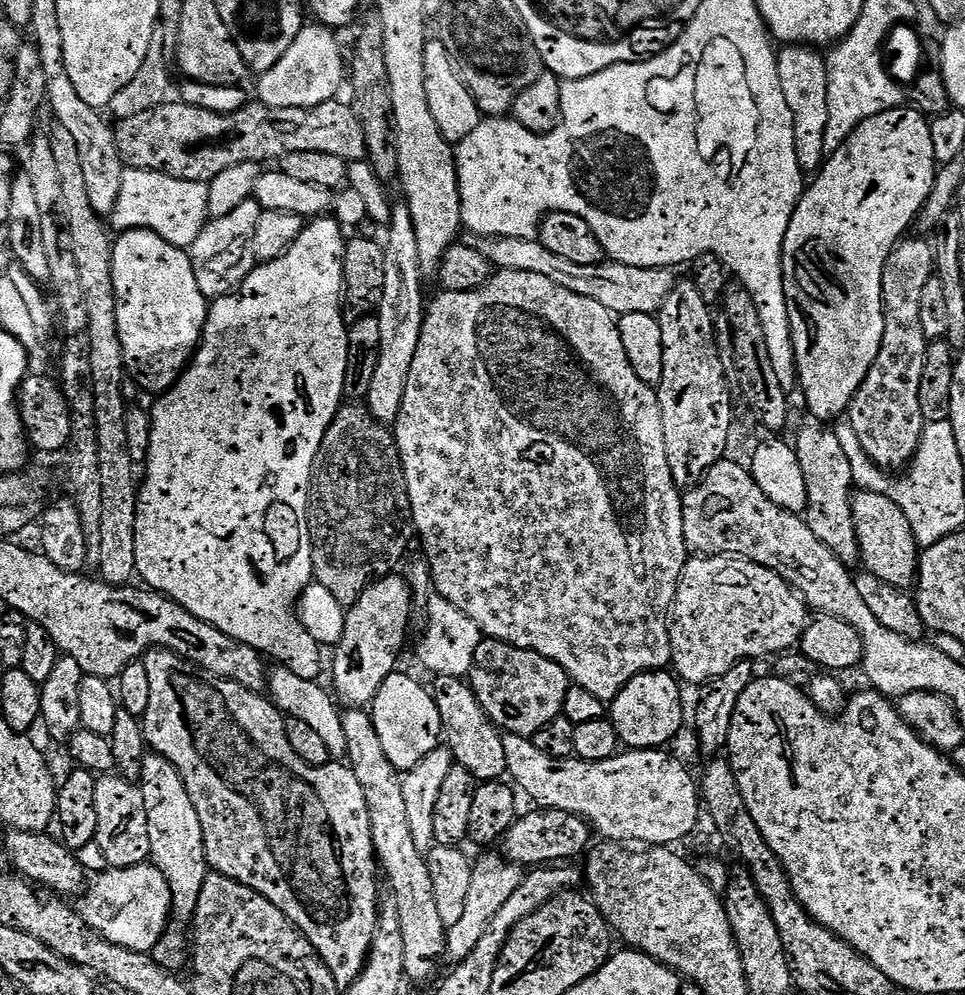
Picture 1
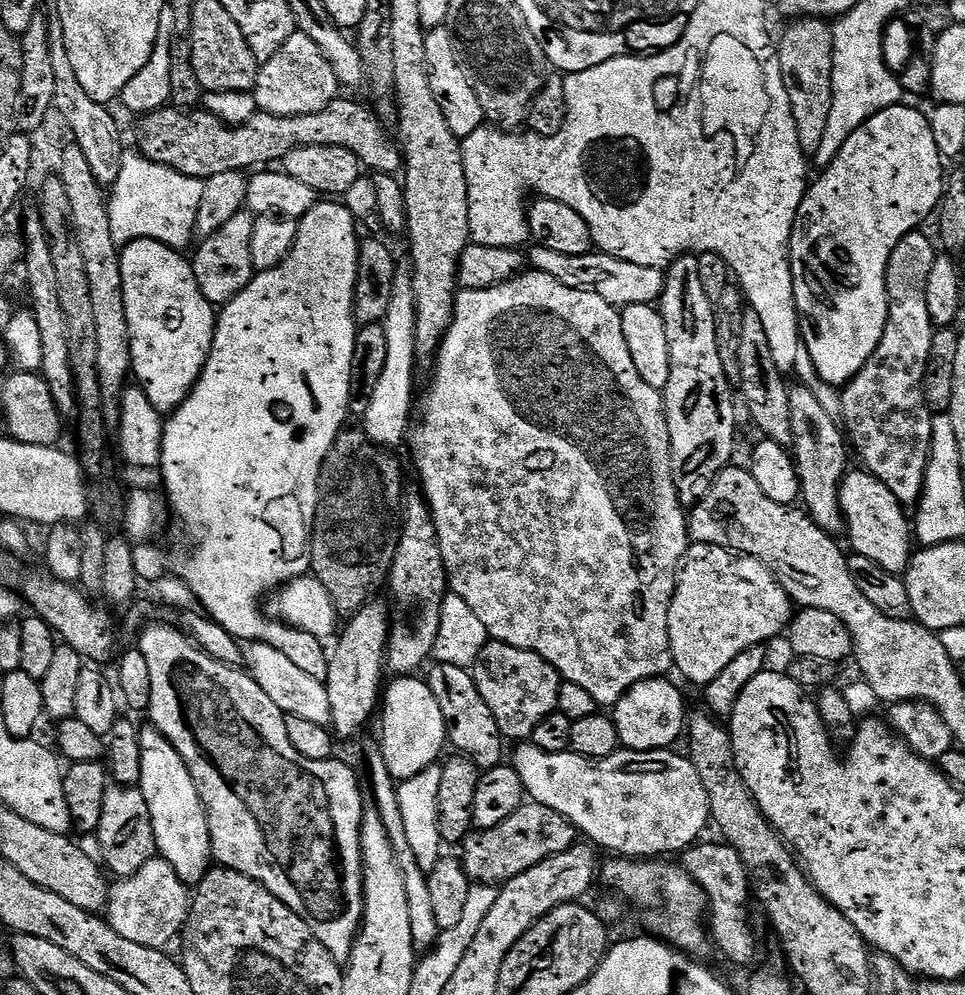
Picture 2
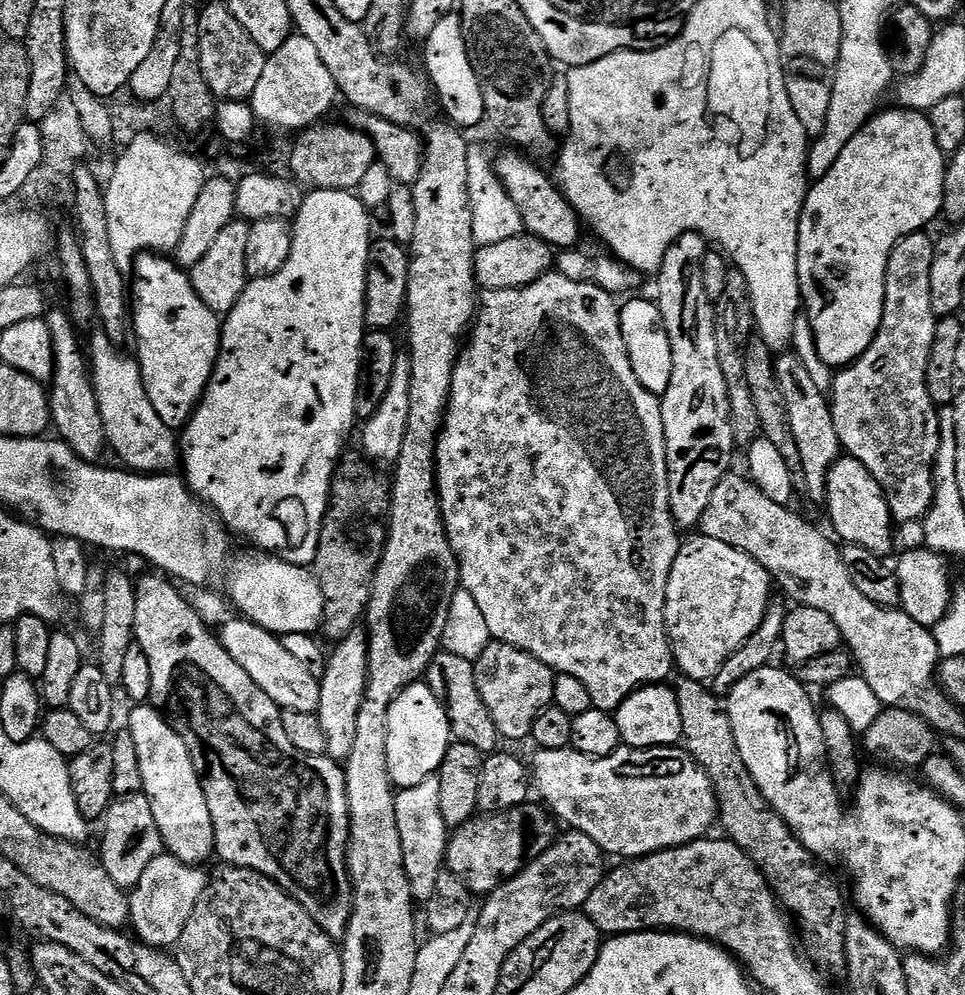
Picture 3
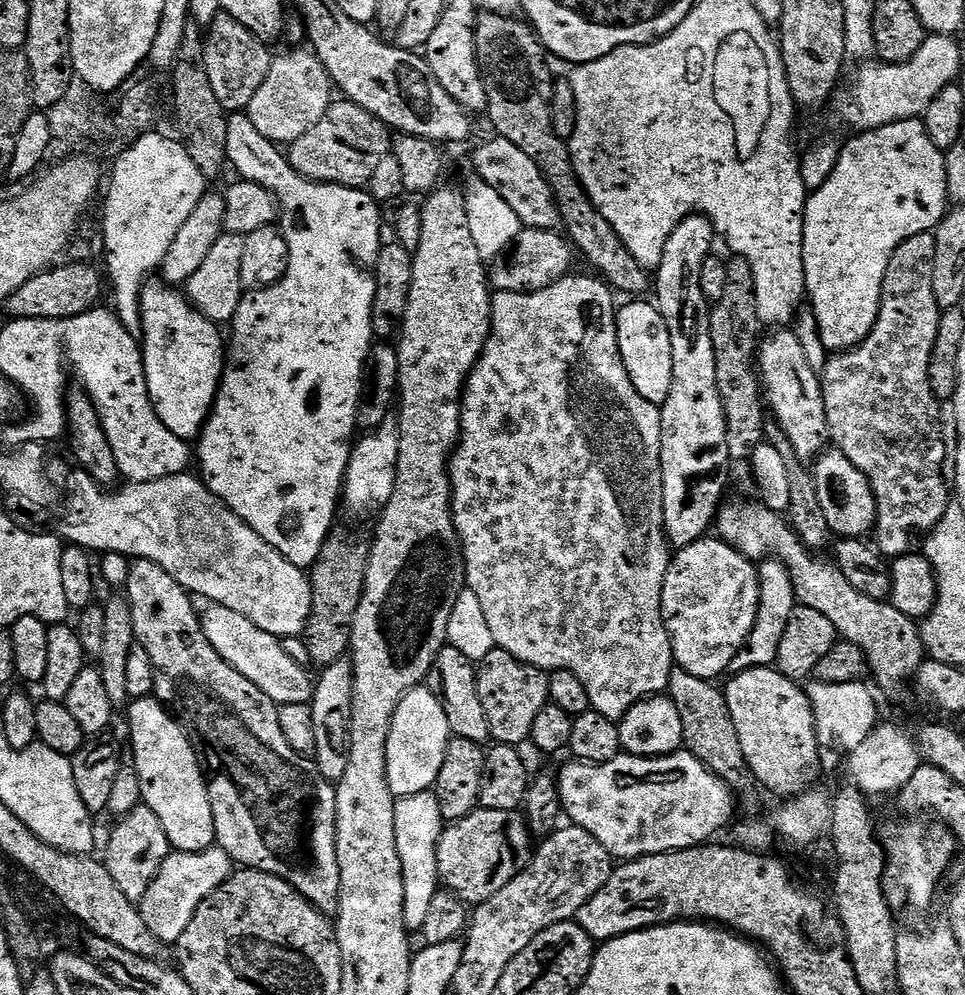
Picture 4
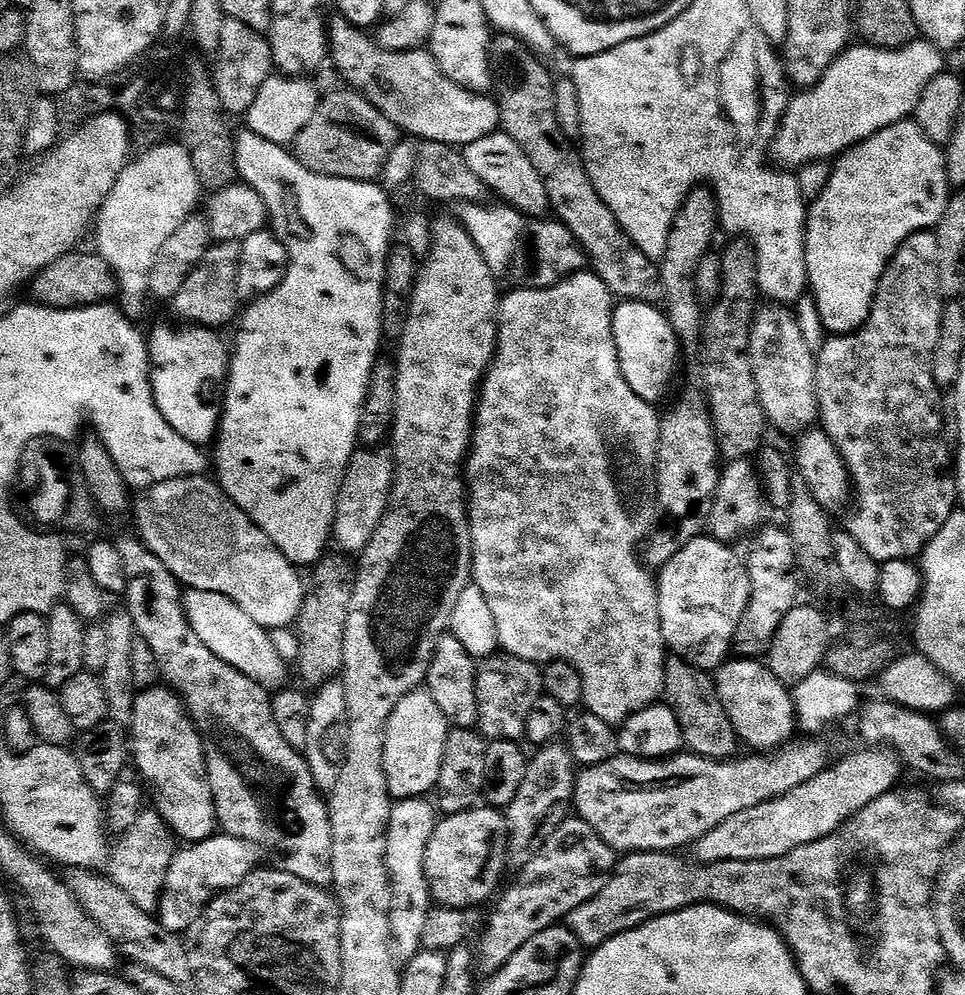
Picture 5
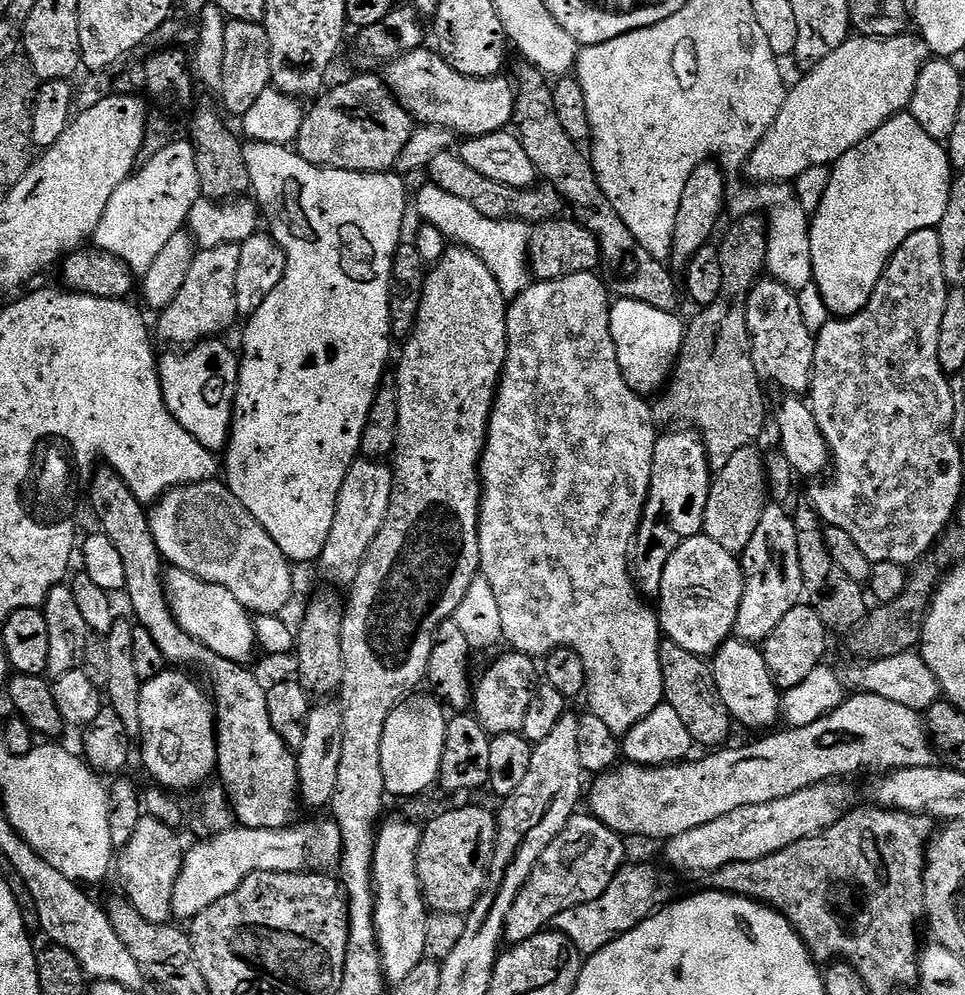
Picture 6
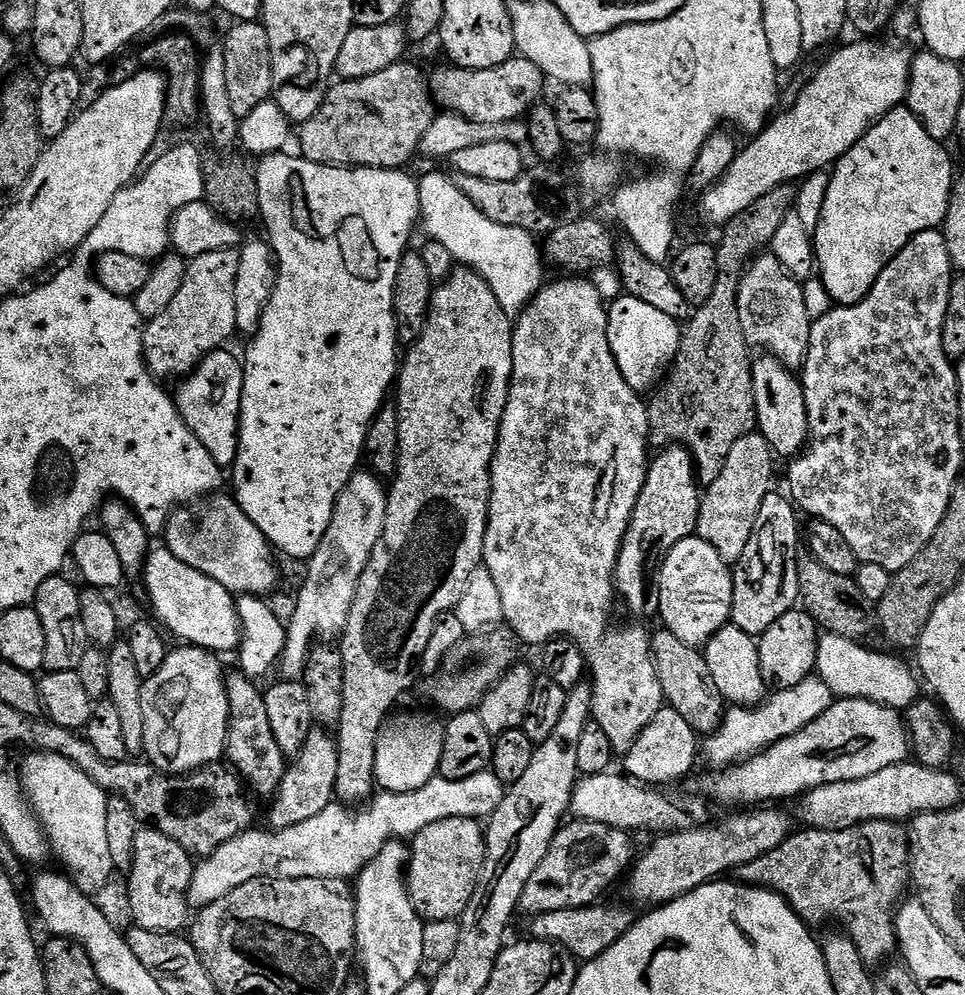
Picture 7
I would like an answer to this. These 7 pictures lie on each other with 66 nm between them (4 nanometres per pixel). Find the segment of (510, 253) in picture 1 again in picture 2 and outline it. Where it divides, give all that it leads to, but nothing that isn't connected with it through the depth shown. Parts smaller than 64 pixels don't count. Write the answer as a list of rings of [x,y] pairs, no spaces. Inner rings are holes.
[[[532,246],[527,249],[526,260],[535,271],[550,274],[550,278],[558,278],[562,286],[598,294],[618,310],[629,308],[631,304],[655,305],[664,293],[665,269],[622,262],[622,258],[607,256],[599,250],[586,254],[557,254],[554,250]]]

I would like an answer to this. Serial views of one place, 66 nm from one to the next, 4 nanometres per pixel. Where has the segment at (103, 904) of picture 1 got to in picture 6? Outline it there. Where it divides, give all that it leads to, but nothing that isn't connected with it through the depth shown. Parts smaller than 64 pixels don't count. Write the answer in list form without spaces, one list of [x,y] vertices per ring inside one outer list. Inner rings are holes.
[[[325,818],[321,824],[308,824],[305,828],[301,826],[289,826],[287,828],[245,828],[243,826],[234,826],[230,830],[226,830],[217,836],[210,836],[196,842],[193,848],[189,847],[184,853],[184,865],[178,874],[178,882],[174,882],[174,898],[172,899],[172,915],[177,921],[190,922],[198,914],[202,914],[202,910],[206,910],[206,906],[214,906],[214,902],[218,902],[218,898],[226,898],[226,894],[230,894],[234,890],[238,890],[238,886],[242,886],[242,882],[246,878],[250,878],[250,874],[255,872],[306,872],[309,870],[332,870],[339,865],[340,862],[340,831],[335,820]]]

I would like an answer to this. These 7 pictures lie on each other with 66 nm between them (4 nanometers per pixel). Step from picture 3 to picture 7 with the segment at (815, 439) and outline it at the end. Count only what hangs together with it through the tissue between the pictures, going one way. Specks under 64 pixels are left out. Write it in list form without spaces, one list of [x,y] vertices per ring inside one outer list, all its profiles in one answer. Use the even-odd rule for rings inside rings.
[[[761,254],[749,264],[738,286],[738,318],[749,345],[761,344],[763,351],[791,370],[803,369],[810,346],[812,318],[806,312],[804,285],[795,280],[778,258]]]

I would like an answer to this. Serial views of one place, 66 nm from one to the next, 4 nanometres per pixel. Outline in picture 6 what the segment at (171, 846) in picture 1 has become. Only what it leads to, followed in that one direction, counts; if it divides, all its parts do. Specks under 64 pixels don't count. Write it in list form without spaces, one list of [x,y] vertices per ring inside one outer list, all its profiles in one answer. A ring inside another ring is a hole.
[[[165,670],[162,674],[158,674],[158,678],[153,680],[146,680],[141,683],[140,686],[140,705],[138,706],[138,714],[140,715],[140,734],[138,737],[138,756],[144,759],[144,768],[153,776],[155,783],[159,787],[173,793],[173,794],[184,794],[187,788],[193,788],[193,790],[199,789],[201,786],[207,785],[208,780],[213,779],[214,773],[216,772],[216,714],[214,711],[214,705],[210,699],[209,693],[205,691],[199,683],[195,684],[191,680],[189,673],[184,670]]]

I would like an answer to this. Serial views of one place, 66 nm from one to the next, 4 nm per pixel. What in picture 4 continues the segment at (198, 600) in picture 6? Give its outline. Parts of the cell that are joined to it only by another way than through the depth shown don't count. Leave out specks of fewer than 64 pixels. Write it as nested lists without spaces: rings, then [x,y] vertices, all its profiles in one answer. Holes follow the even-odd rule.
[[[221,604],[203,609],[202,623],[210,646],[214,646],[214,650],[218,650],[218,654],[222,654],[222,658],[238,670],[238,674],[250,678],[250,682],[254,682],[254,686],[258,686],[258,690],[262,690],[262,694],[269,696],[278,706],[311,701],[313,677],[308,677],[307,670],[292,657],[295,655],[285,647],[281,637],[266,634],[266,630],[254,626],[250,618],[242,618],[242,614],[234,614],[234,610]]]

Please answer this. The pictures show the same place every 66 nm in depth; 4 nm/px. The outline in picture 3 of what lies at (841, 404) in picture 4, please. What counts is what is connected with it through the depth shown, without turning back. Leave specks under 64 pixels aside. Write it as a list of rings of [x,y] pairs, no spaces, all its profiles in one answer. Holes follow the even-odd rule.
[[[927,231],[915,232],[898,242],[886,266],[884,313],[878,334],[869,348],[846,368],[832,377],[830,403],[834,430],[838,430],[840,447],[853,456],[884,488],[892,519],[897,525],[923,521],[936,493],[936,459],[940,449],[940,413],[926,390],[926,366],[930,346],[934,346],[937,316],[930,306],[930,266],[934,266],[936,246]]]

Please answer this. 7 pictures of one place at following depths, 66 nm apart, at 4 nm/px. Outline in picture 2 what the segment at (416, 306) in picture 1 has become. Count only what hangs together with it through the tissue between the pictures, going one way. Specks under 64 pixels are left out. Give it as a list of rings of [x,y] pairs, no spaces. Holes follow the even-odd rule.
[[[397,267],[390,310],[382,323],[386,330],[386,370],[382,370],[378,386],[374,386],[370,406],[366,406],[366,414],[362,417],[362,430],[381,448],[396,450],[403,440],[405,443],[409,439],[413,423],[412,395],[416,392],[416,298],[411,267]]]

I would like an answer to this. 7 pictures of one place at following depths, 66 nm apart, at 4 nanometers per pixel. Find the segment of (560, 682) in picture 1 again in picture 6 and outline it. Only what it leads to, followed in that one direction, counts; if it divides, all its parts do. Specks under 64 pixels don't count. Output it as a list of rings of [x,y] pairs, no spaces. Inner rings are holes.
[[[507,650],[474,684],[474,715],[489,736],[498,734],[522,733],[522,722],[526,718],[526,709],[530,706],[530,698],[534,698],[534,690],[538,683],[538,664],[525,652]]]

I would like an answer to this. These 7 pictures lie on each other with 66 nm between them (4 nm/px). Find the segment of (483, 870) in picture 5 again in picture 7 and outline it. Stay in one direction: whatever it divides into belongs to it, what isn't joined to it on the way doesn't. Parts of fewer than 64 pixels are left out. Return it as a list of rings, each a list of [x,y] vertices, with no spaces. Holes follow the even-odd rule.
[[[446,818],[426,826],[426,830],[411,837],[406,869],[408,897],[421,920],[459,920],[464,915],[484,869],[484,833],[480,820]]]

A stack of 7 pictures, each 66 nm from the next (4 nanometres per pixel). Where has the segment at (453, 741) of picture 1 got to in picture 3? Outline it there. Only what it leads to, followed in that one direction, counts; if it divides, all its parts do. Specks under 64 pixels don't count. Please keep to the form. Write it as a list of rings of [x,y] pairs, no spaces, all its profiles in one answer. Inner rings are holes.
[[[441,650],[430,662],[426,683],[448,712],[452,735],[459,743],[474,746],[474,750],[485,754],[491,754],[501,747],[502,737],[498,726],[494,726],[494,718],[490,718],[490,710],[486,710],[486,702],[482,702],[482,694],[478,694],[476,665],[473,661]]]

